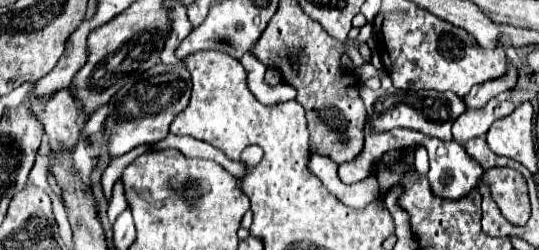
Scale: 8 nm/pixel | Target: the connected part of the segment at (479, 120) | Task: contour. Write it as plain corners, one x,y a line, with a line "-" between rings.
497,98
489,100
481,110
465,110
465,114
461,114
452,126
453,140
461,144
471,138
485,136
495,120
509,116
513,110
513,102
499,102

